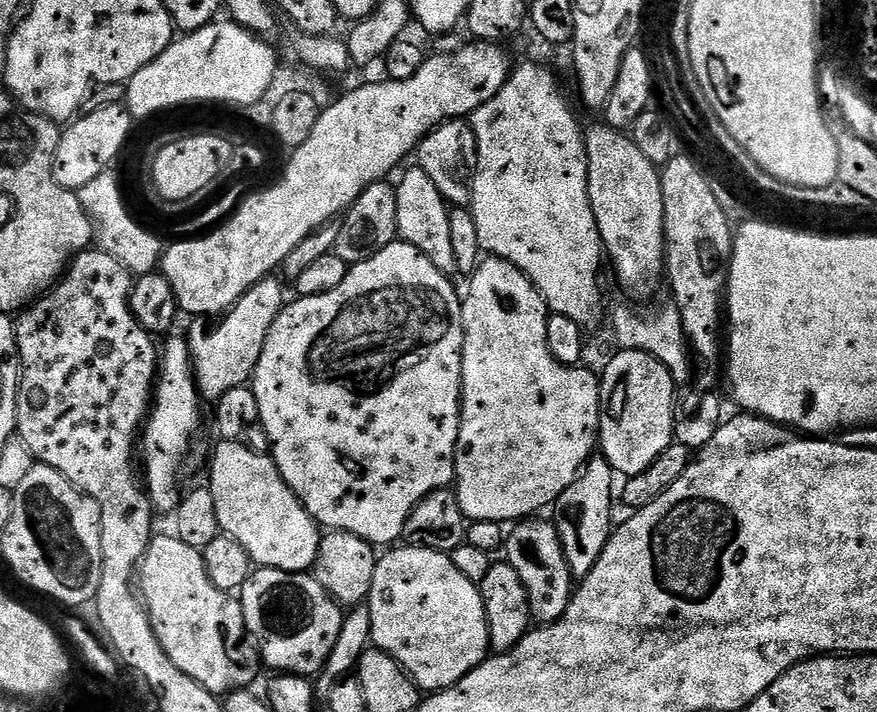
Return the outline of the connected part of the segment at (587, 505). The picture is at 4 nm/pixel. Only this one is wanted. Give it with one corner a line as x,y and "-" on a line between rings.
589,462
585,464
584,471
577,476
574,482
554,505
554,523
560,531
560,540
563,542
564,553
573,577
577,581
584,580
594,570
602,550
606,550
606,542
614,531
612,524
612,487
618,484
617,473
606,462

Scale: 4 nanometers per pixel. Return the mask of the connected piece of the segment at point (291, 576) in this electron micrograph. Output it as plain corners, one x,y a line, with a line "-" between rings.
257,567
240,589
238,599
244,610
244,624
258,645
261,661
276,674
315,677
346,632
345,609
308,572

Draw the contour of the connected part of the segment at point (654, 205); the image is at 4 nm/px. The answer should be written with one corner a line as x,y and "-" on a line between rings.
607,123
596,124
584,132
584,145
588,151
588,193
598,222
601,245
612,260
616,276
621,286
640,296
654,295
666,272
666,241
664,239
664,190
660,181
661,173
657,165
642,154
642,150
632,140

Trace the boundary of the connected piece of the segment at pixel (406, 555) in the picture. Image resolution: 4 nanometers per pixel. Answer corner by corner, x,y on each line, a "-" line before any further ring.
396,546
385,552
388,553
376,561
374,582
366,601
368,620
372,623
371,643
389,652
425,693
452,688
490,655
488,615
479,587
462,575
447,552
411,546

